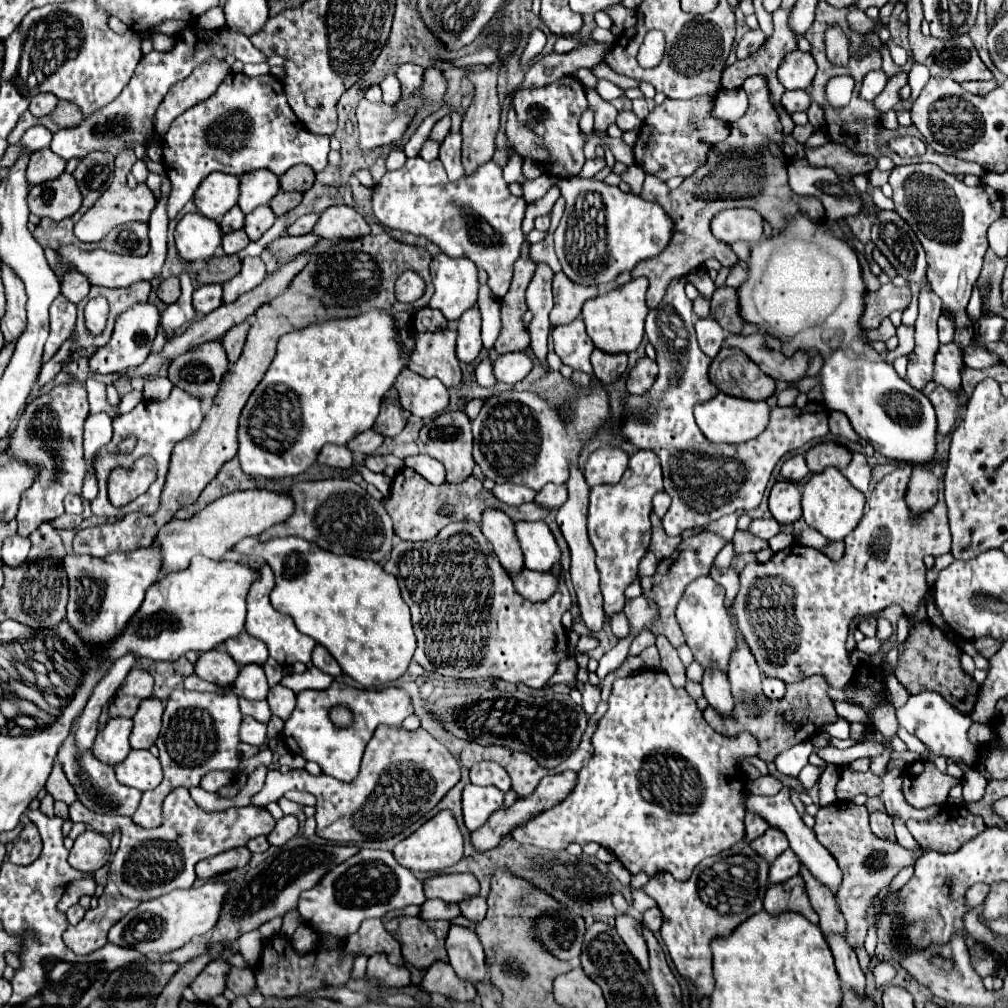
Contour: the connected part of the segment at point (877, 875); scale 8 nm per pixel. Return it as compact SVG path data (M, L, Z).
M851 801L831 803L827 807L821 807L819 813L815 815L813 831L821 841L821 845L825 845L831 851L831 855L837 859L837 865L843 871L843 883L839 887L837 901L847 921L845 941L849 941L853 949L859 949L863 947L869 929L865 921L865 913L869 913L873 905L873 897L877 897L883 889L889 887L891 879L899 873L899 869L915 863L917 855L901 847L899 843L891 843L875 837L867 821L865 805L855 805Z

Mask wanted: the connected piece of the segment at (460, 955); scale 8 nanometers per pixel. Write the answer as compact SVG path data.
M451 925L449 935L445 939L445 947L449 963L461 979L473 983L487 979L485 951L481 949L481 941L475 931L461 925Z

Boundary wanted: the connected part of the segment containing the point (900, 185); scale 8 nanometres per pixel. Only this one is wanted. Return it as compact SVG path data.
M933 163L895 167L889 175L889 185L893 187L895 211L911 225L927 253L927 279L931 289L941 297L943 311L955 325L953 341L965 349L975 341L967 303L987 251L987 229L1003 215L1003 197L985 185L967 187L961 179Z

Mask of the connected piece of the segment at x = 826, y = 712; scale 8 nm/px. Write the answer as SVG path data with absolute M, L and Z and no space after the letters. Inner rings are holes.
M813 675L813 677L805 677L805 681L789 683L785 697L765 699L761 709L757 709L757 711L749 711L749 705L735 703L733 717L717 715L717 709L713 709L711 705L703 711L703 715L705 715L707 723L719 733L725 733L725 735L737 735L741 731L753 733L761 743L759 757L765 761L773 761L777 753L785 751L791 745L797 745L797 743L811 739L819 729L831 725L839 719L835 705L833 705L833 699L827 695L829 689L831 689L831 685L829 685L829 681L825 681L825 677Z

